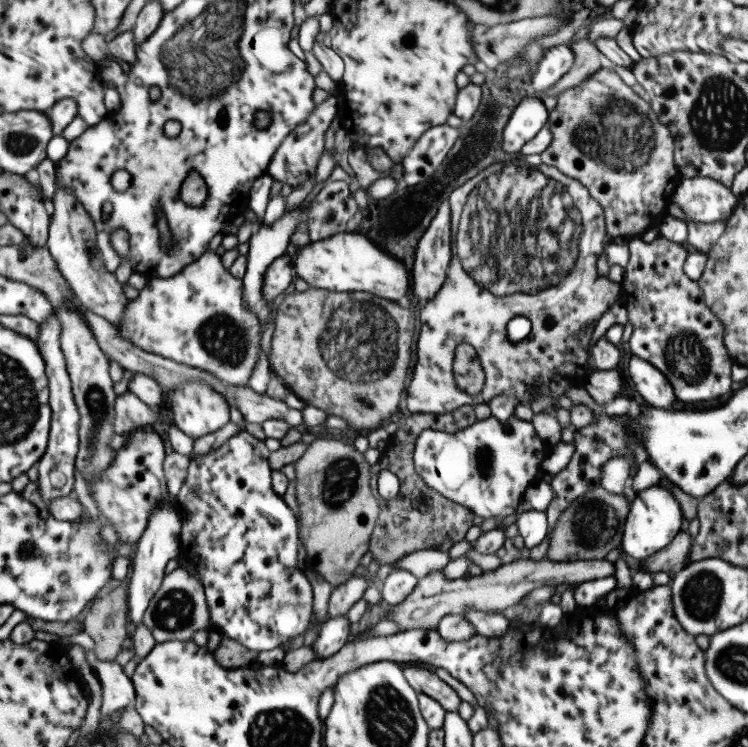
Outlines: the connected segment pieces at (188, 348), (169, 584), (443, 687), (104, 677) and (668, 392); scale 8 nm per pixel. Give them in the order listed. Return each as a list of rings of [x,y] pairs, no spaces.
[[[207,249],[207,251],[192,262],[192,264],[188,264],[182,272],[175,274],[174,276],[152,278],[147,281],[145,287],[140,291],[140,295],[138,295],[136,299],[130,300],[126,305],[124,316],[119,320],[119,324],[117,324],[116,328],[126,340],[129,340],[133,345],[136,345],[136,348],[140,348],[141,350],[144,350],[144,352],[150,352],[180,364],[187,364],[187,366],[205,370],[212,376],[219,378],[222,382],[231,384],[231,386],[247,386],[250,377],[253,375],[255,364],[258,361],[258,353],[260,353],[261,348],[261,322],[259,321],[259,316],[254,313],[252,309],[247,307],[247,304],[243,299],[243,280],[232,276],[229,269],[222,264],[221,256],[210,249]]]
[[[181,567],[164,576],[160,589],[144,611],[142,623],[152,631],[156,643],[187,641],[196,631],[210,632],[210,611],[202,582]]]
[[[415,664],[404,665],[404,678],[416,692],[430,696],[440,703],[446,711],[458,710],[462,699],[448,683],[440,679],[435,671],[417,667]]]
[[[86,652],[87,663],[95,672],[102,686],[101,714],[111,716],[114,712],[135,703],[136,694],[131,678],[124,673],[118,661],[102,662],[94,653]]]
[[[633,356],[628,372],[636,390],[647,405],[656,408],[676,407],[678,400],[670,381],[653,364]]]

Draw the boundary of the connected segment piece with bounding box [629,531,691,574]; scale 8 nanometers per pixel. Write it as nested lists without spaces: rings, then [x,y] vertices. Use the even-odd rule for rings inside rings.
[[[680,531],[668,546],[662,548],[662,551],[640,561],[630,560],[629,565],[632,571],[646,574],[677,571],[683,567],[684,559],[691,549],[690,540],[688,531]]]

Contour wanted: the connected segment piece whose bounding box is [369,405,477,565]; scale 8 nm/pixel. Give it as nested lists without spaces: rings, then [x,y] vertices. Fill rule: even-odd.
[[[470,405],[456,408],[446,416],[413,413],[401,422],[402,428],[397,428],[397,431],[390,436],[387,447],[381,451],[379,461],[370,467],[370,472],[372,472],[370,486],[380,505],[380,514],[369,544],[372,560],[381,565],[394,564],[398,558],[416,550],[432,549],[448,552],[454,544],[465,540],[466,532],[473,526],[476,515],[469,508],[448,500],[430,488],[417,474],[412,455],[415,449],[415,440],[422,430],[430,428],[430,430],[440,430],[447,433],[464,430],[477,421],[474,413],[475,407]],[[381,470],[389,470],[400,479],[399,493],[396,498],[386,500],[379,493],[377,480]]]

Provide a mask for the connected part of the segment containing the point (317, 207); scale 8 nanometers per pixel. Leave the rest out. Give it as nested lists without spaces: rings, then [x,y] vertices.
[[[326,181],[326,185],[312,200],[308,210],[308,236],[311,242],[346,232],[348,221],[359,210],[358,204],[348,189],[350,183]]]

